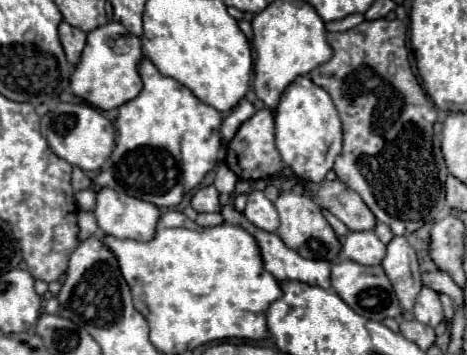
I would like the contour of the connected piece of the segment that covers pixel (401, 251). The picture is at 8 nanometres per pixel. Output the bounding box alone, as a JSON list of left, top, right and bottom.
[383,237,421,315]

